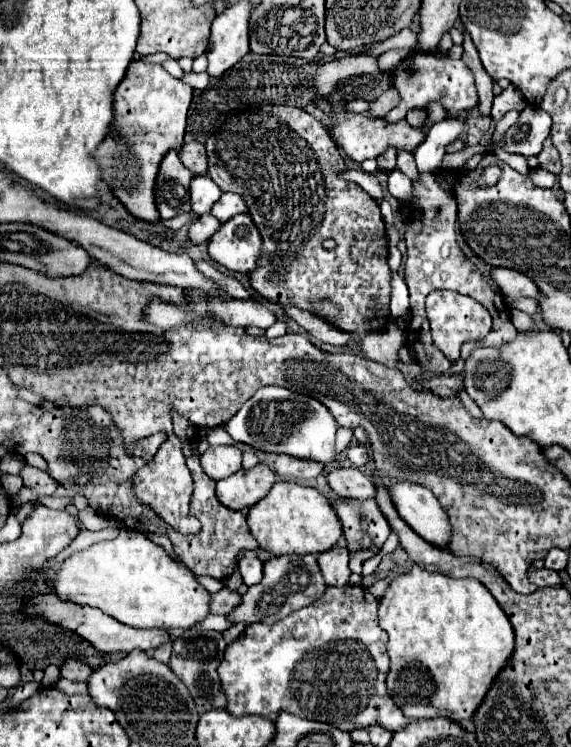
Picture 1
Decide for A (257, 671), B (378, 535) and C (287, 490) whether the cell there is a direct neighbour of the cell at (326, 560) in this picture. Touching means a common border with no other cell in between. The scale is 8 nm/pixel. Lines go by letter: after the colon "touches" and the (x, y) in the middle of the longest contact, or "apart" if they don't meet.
A: touches (338, 586)
B: touches (349, 557)
C: touches (327, 550)

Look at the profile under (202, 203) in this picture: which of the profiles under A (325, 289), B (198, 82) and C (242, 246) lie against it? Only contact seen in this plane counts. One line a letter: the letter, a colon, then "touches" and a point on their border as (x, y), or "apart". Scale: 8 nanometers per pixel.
A: touches (214, 182)
B: apart
C: apart

